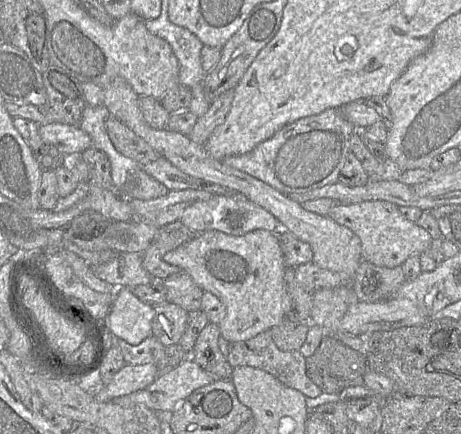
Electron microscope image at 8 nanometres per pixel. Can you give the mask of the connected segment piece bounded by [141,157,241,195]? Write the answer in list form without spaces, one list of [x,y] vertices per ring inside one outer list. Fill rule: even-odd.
[[[159,157],[155,161],[142,165],[141,169],[157,181],[161,182],[169,191],[204,189],[213,193],[214,195],[241,194],[222,187],[221,185],[207,183],[203,180],[192,177],[181,171],[164,157]]]

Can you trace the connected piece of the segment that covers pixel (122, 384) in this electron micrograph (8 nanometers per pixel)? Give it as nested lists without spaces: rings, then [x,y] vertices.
[[[153,363],[125,365],[107,385],[94,388],[94,396],[99,401],[110,401],[131,394],[152,384],[160,373],[160,368]]]

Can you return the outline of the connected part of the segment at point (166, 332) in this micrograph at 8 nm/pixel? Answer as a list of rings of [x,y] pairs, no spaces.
[[[171,302],[154,307],[154,311],[152,334],[165,347],[178,344],[187,326],[188,311]]]

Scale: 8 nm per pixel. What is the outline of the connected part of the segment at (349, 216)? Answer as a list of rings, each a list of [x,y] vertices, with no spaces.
[[[367,200],[359,203],[337,203],[328,217],[351,229],[361,240],[364,260],[381,267],[401,266],[412,255],[421,255],[435,240],[416,222],[406,219],[398,206],[385,200]]]

